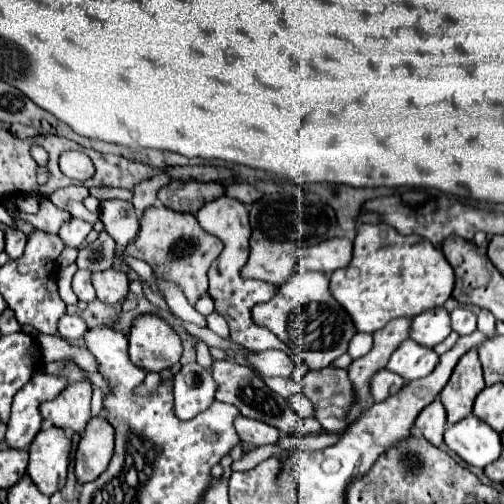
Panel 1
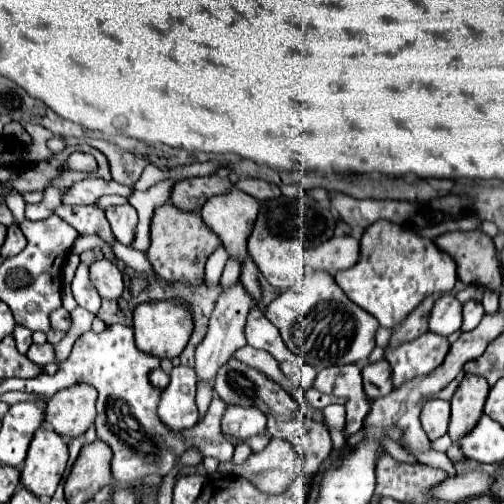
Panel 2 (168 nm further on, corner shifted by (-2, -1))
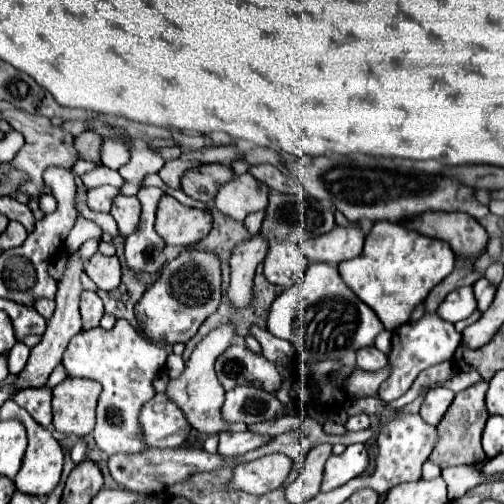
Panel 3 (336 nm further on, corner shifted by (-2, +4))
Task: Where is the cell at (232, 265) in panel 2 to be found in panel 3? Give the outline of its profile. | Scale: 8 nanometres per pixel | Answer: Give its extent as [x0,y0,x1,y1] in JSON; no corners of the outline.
[244,212,264,236]

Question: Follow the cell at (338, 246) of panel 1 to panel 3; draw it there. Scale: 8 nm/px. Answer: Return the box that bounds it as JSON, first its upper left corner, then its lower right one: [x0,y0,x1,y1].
[302,226,364,264]

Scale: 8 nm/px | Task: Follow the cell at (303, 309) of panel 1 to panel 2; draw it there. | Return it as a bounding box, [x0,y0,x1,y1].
[264,263,378,369]

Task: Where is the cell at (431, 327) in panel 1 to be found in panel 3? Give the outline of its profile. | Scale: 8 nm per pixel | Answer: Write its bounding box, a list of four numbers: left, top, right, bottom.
[436,286,476,324]

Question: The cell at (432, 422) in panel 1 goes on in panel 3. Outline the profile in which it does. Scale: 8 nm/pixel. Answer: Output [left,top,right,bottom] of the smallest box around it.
[420,388,454,426]

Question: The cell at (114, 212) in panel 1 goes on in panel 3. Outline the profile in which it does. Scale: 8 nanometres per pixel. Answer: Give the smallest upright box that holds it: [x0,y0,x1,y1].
[112,196,140,238]

